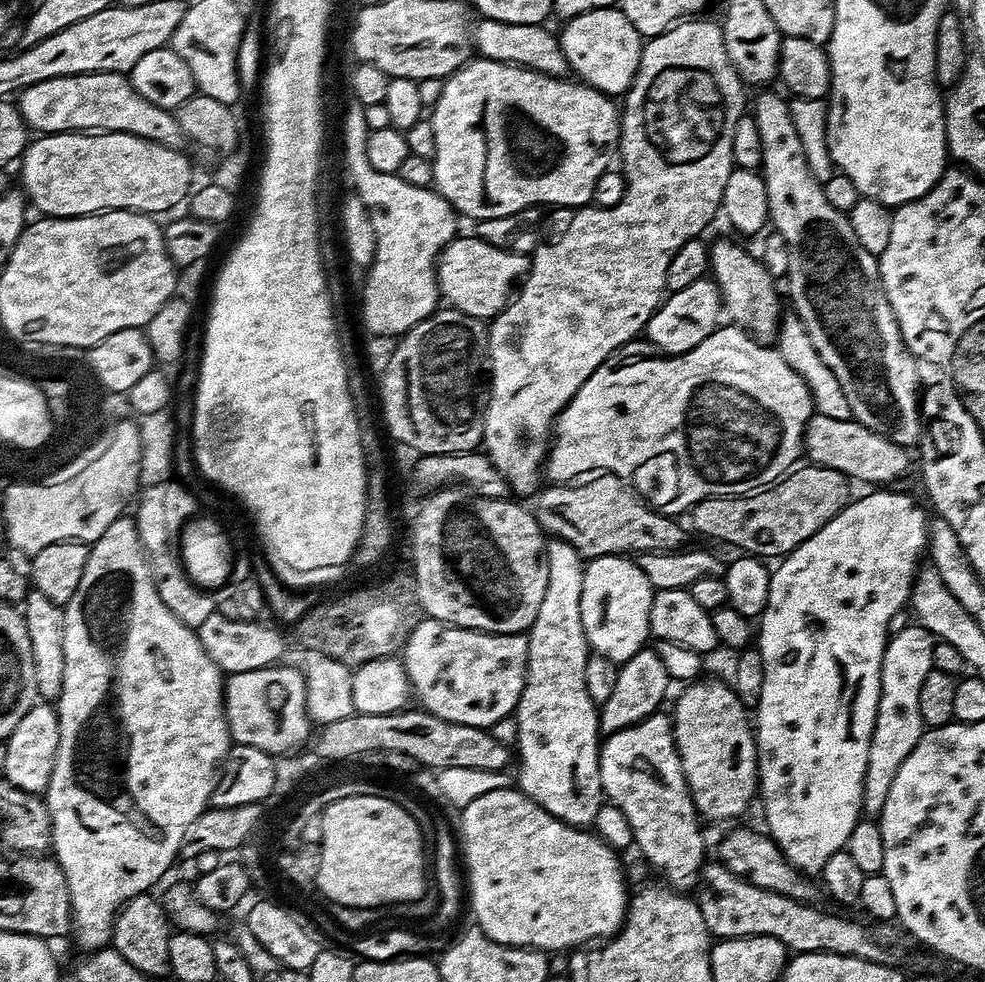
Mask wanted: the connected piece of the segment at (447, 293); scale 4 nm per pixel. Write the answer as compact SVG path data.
M460 234L441 252L436 265L436 281L440 284L441 297L451 307L476 320L487 321L507 306L518 281L527 273L529 263L527 255L490 246L474 234Z

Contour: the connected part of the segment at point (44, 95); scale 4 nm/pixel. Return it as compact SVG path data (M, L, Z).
M95 72L94 74L74 74L62 78L46 78L46 82L34 82L34 86L25 88L18 96L18 107L25 124L36 134L49 132L125 132L138 138L146 138L150 142L158 142L158 146L166 146L175 152L181 151L186 144L182 126L176 121L175 111L154 106L154 102L142 98L138 90L134 90L131 79L122 72Z

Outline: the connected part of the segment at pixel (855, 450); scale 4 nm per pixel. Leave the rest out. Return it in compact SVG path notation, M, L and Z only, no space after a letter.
M813 414L808 420L808 429L804 432L804 452L809 456L813 465L829 468L830 470L838 470L843 476L847 476L849 481L856 482L861 480L864 484L872 484L868 486L888 486L891 480L896 480L908 467L911 466L912 460L909 449L902 447L887 440L882 434L878 434L874 430L870 430L866 426L862 426L857 420L843 420L842 418L830 418Z

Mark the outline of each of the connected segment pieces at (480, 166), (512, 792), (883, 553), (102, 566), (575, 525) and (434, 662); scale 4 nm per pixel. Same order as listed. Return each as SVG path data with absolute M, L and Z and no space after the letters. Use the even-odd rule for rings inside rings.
M473 58L464 65L463 68L459 68L456 72L452 73L451 76L444 80L444 89L442 94L438 98L438 102L431 105L430 108L430 119L434 126L434 150L436 151L435 156L432 157L432 178L434 181L435 191L439 192L453 208L456 209L457 213L461 217L472 216L473 221L485 220L486 218L506 218L510 214L518 214L522 210L527 208L535 208L537 206L545 206L544 204L557 204L560 208L568 208L567 210L575 210L577 208L583 208L593 203L592 195L596 192L596 187L600 184L600 179L604 176L604 171L611 166L612 160L614 164L614 157L617 155L620 147L620 118L622 112L618 107L617 101L613 97L607 96L604 92L599 92L597 88L592 88L589 84L585 84L576 78L565 78L562 76L547 76L541 72L534 71L533 68L525 68L518 64L503 64L497 60L485 60L483 58Z
M512 786L474 798L459 816L458 844L461 849L464 847L468 896L472 899L475 923L494 942L551 953L571 950L591 940L603 941L619 932L630 892L624 889L624 872L616 857L619 855L595 831L562 823Z
M872 490L869 496L860 496L845 504L844 509L822 530L818 530L806 542L802 542L793 552L787 553L777 568L771 569L770 598L766 610L758 617L758 647L762 654L764 677L760 701L754 705L754 735L756 738L756 770L758 773L758 796L764 799L764 820L768 823L767 835L784 851L792 865L805 874L823 873L826 862L834 858L836 852L847 845L854 826L862 818L864 806L864 775L866 758L870 754L870 738L876 721L878 698L880 697L880 667L884 647L888 645L890 627L888 623L900 612L900 607L909 603L912 583L920 555L925 555L928 547L929 513L924 513L916 505L912 496L892 490Z
M125 514L118 517L113 524L106 530L106 534L98 537L88 550L88 561L86 562L86 570L82 570L82 582L78 582L78 590L74 590L74 598L70 598L68 604L63 605L64 609L64 653L66 654L66 670L62 674L62 690L60 691L59 700L55 701L54 707L56 717L60 723L60 737L58 738L58 754L54 758L54 770L50 774L50 786L46 793L46 803L48 813L50 814L50 822L52 823L52 843L50 845L51 855L57 864L60 865L62 874L66 878L66 886L70 894L70 906L72 907L72 931L71 939L76 939L76 944L85 953L96 951L98 948L109 947L112 939L112 923L116 920L116 913L123 908L124 903L133 900L136 896L145 895L152 887L163 878L168 872L168 867L180 856L180 848L184 845L186 838L186 830L190 830L190 826L194 822L194 818L198 818L209 807L212 791L216 785L216 777L219 776L224 759L228 757L228 750L232 747L232 738L228 735L228 723L224 717L224 682L225 677L222 675L220 667L210 658L210 654L206 654L206 650L202 646L197 629L188 628L178 618L174 618L174 614L170 614L166 602L162 602L162 598L158 598L158 590L152 581L152 575L148 569L148 562L144 555L144 547L140 545L140 535L136 529L136 521L131 515Z
M596 474L583 482L556 482L548 487L552 488L545 487L535 497L535 518L549 537L565 540L574 546L574 550L578 550L580 556L591 558L642 552L675 552L685 547L681 521L649 508L617 476Z
M424 618L403 646L402 663L404 672L408 675L411 695L423 711L446 722L491 729L500 719L506 719L515 713L528 673L528 638L518 632L503 636L497 632L454 628L440 620Z

